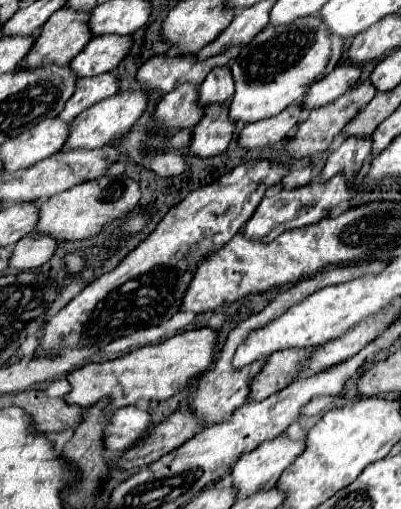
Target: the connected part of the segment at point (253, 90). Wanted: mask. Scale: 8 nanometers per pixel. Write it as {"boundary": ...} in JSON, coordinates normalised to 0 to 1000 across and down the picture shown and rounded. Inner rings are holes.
{"boundary":[[[791,31],[736,39],[731,51],[656,55],[576,122],[586,185],[571,200],[571,232],[586,244],[621,244],[691,228],[721,204],[751,196],[771,165],[796,157],[825,114],[825,71],[805,63]]]}

